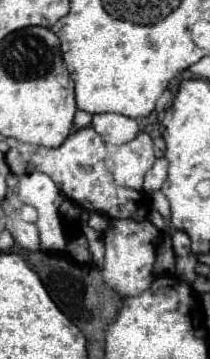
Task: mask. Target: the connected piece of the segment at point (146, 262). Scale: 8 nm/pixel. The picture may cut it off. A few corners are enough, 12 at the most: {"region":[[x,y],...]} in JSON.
{"region":[[113,219],[103,281],[121,297],[153,283],[151,221]]}

